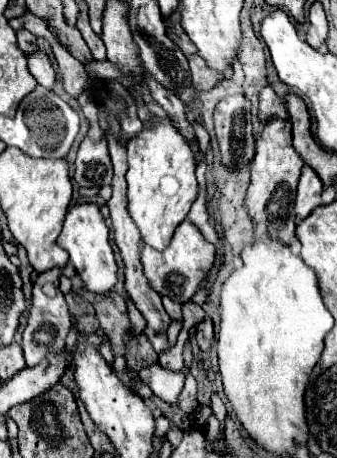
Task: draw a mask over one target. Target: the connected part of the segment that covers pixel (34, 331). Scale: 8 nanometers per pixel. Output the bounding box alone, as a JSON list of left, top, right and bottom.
[23,264,76,367]

